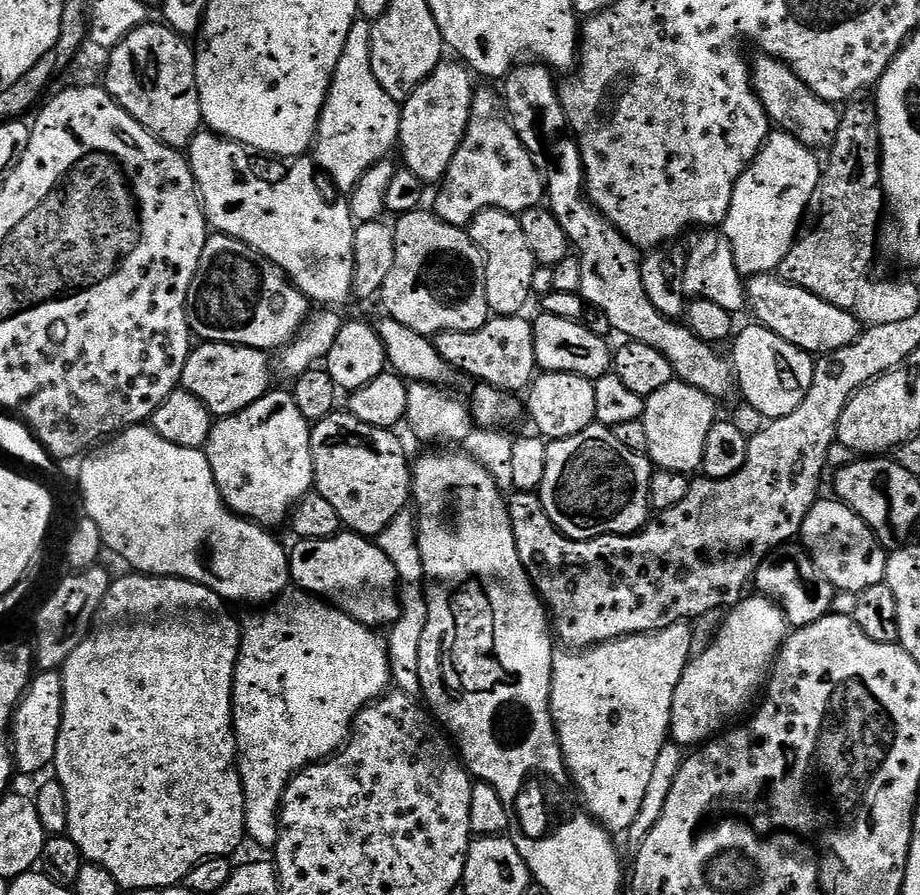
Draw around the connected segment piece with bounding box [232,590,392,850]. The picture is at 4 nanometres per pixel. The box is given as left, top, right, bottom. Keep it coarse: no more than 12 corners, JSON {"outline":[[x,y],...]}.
{"outline":[[303,590],[243,621],[244,830],[392,684],[388,645]]}

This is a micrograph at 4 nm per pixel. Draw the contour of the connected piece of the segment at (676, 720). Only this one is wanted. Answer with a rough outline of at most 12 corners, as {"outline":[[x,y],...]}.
{"outline":[[745,595],[674,690],[670,736],[707,744],[753,707],[790,635]]}

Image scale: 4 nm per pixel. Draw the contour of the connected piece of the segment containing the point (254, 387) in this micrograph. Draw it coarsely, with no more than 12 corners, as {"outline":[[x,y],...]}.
{"outline":[[200,342],[180,383],[213,417],[270,391],[267,351]]}

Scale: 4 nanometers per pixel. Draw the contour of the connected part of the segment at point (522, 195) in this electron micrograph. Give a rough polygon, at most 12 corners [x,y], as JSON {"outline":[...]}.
{"outline":[[473,95],[438,218],[541,207],[544,177],[497,97]]}

